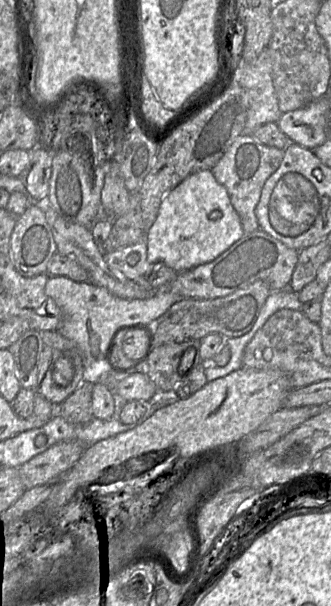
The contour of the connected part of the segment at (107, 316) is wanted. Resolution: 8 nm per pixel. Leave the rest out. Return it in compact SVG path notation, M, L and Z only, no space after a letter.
M49 276L45 292L63 313L63 321L57 331L79 345L83 358L97 361L98 365L110 363L114 339L123 326L135 323L154 326L171 305L182 299L169 290L160 290L148 299L121 299L104 287L91 282L75 282L65 276Z

